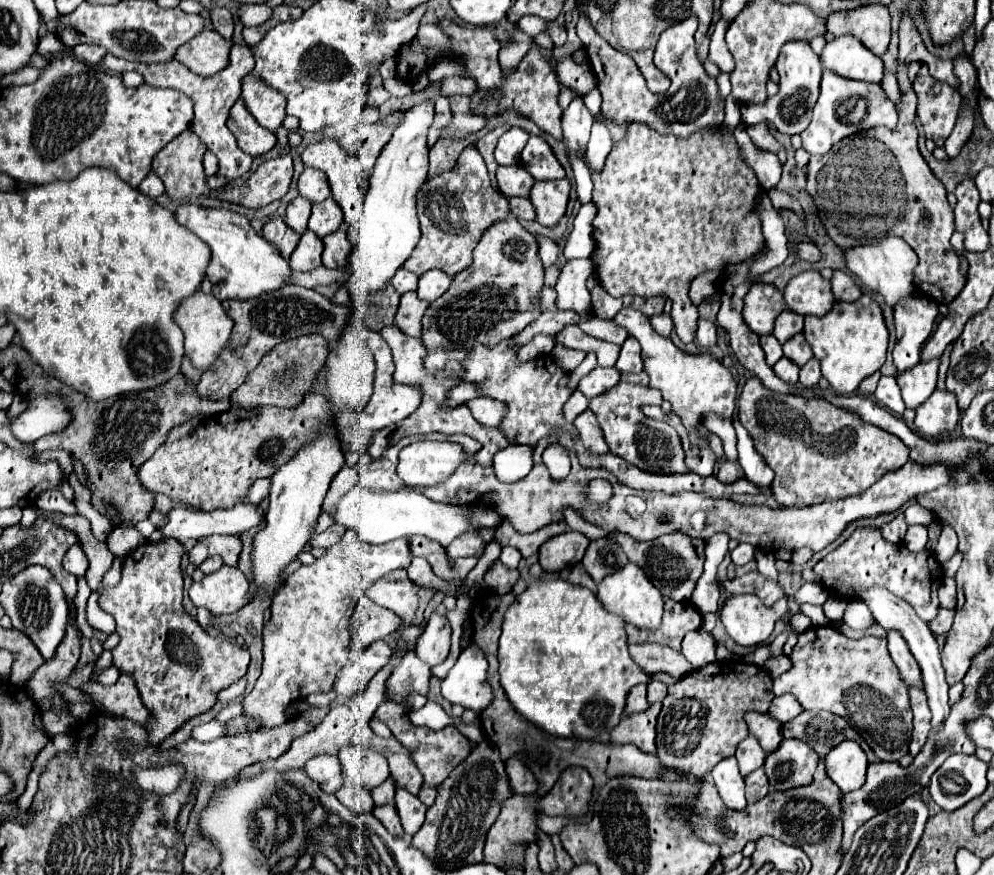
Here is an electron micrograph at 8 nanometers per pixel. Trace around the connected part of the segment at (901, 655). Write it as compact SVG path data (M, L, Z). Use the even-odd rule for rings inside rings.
M896 631L888 633L888 651L902 675L902 681L908 687L918 685L922 689L922 671L918 669L918 663L914 661L914 655L910 653L910 649L900 633L896 633Z

